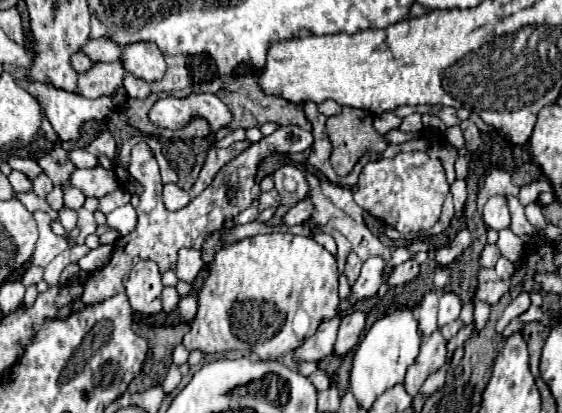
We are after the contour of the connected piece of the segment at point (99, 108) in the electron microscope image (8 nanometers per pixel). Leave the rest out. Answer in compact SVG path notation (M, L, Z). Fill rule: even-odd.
M16 77L16 83L26 89L30 95L34 95L38 99L38 103L42 105L44 109L44 115L48 117L48 121L52 123L54 131L58 133L58 137L62 141L68 141L68 139L78 139L80 135L80 127L84 125L84 121L90 121L90 119L104 119L112 109L114 109L114 103L112 103L112 97L98 97L98 99L84 99L82 95L78 93L70 93L70 91L64 91L52 83L38 83L38 81L32 81L28 77Z

